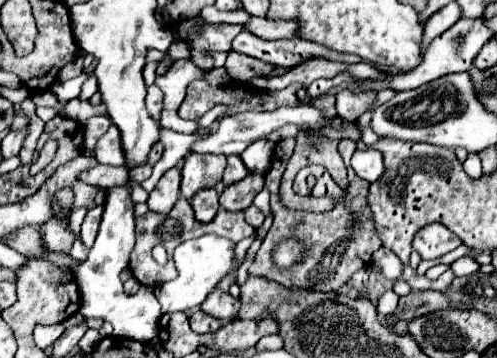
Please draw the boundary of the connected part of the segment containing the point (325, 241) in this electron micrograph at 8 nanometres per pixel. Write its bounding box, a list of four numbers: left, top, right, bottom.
[249,140,381,292]

